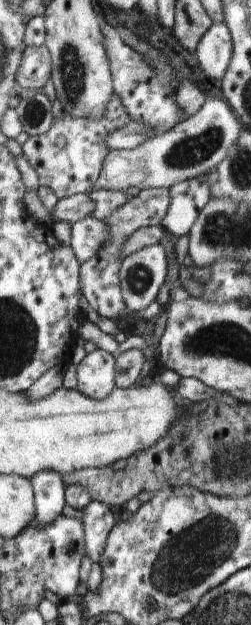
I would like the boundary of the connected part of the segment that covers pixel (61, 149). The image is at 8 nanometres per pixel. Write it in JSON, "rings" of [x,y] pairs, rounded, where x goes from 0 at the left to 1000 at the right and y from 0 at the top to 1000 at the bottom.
{"rings":[[[446,150],[398,190],[295,187],[251,178],[251,186],[211,192],[191,210],[116,218],[84,237],[127,270],[151,278],[155,296],[199,299],[219,315],[247,318],[295,310],[351,310],[386,291],[410,258],[438,240],[422,232],[426,219],[522,192],[478,155]]]}

